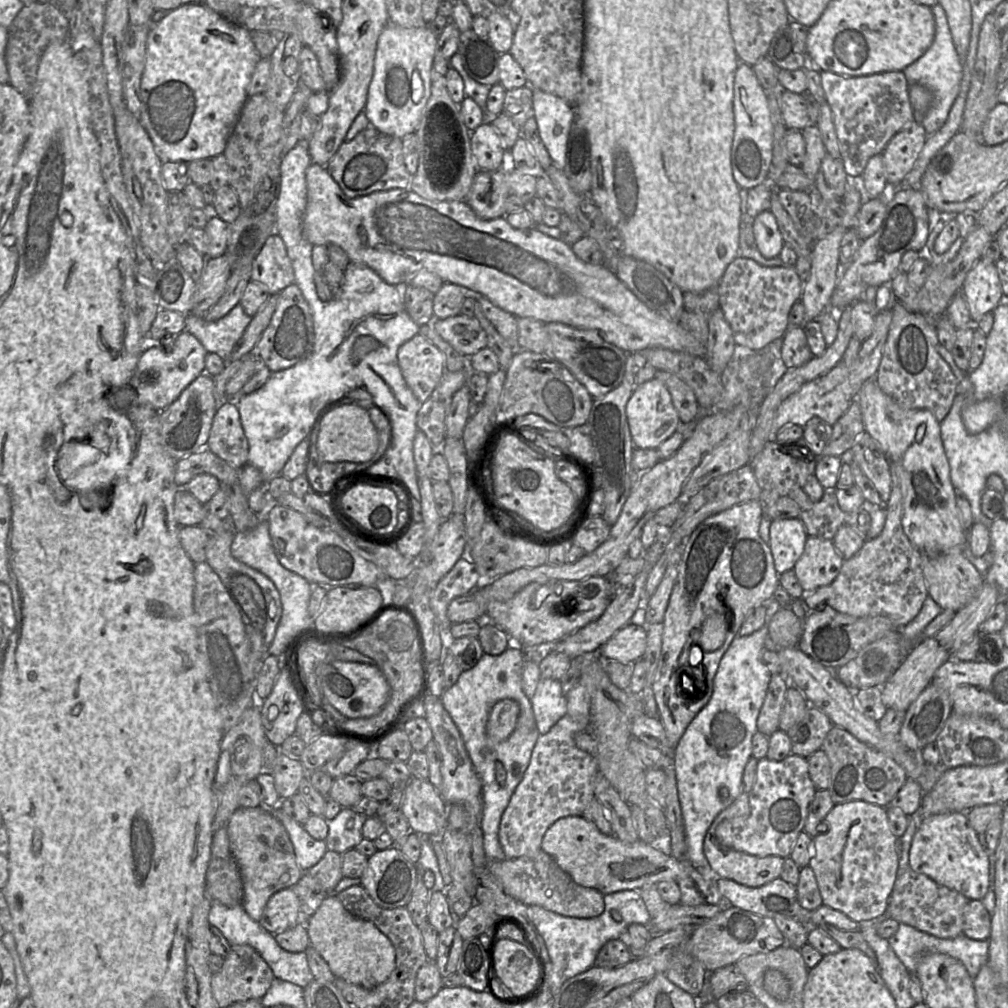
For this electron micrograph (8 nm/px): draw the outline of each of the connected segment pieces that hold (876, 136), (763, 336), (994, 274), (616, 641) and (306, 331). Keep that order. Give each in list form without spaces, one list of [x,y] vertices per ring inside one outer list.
[[[820,71],[825,100],[833,113],[841,159],[852,181],[858,181],[871,157],[882,154],[889,141],[915,120],[909,98],[909,82],[903,71],[866,76],[845,76]]]
[[[737,256],[725,270],[719,284],[719,306],[729,323],[739,351],[759,351],[775,340],[780,340],[790,327],[788,315],[793,304],[802,297],[804,283],[794,266],[767,267],[755,260]]]
[[[979,259],[962,285],[961,292],[966,300],[972,325],[992,311],[1004,300],[1001,282],[995,262]]]
[[[626,624],[599,650],[604,660],[633,664],[643,658],[647,645],[646,626]]]
[[[292,283],[278,294],[270,323],[257,341],[255,352],[270,371],[277,372],[307,359],[314,348],[313,316],[299,287]]]

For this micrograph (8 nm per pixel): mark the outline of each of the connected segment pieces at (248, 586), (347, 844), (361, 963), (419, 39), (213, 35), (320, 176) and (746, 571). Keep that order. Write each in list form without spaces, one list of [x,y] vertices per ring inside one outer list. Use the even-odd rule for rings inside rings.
[[[228,522],[228,529],[223,534],[209,537],[206,546],[206,562],[219,576],[230,598],[238,608],[253,652],[266,654],[267,657],[269,655],[268,649],[282,616],[280,594],[267,576],[239,562],[231,555],[230,549],[235,533],[230,522]]]
[[[348,807],[328,821],[329,831],[325,839],[327,849],[339,854],[355,848],[363,839],[362,827],[368,817]]]
[[[328,894],[304,923],[310,946],[326,961],[336,978],[372,989],[385,982],[394,970],[395,950],[388,937],[372,922],[349,913],[335,894]]]
[[[389,22],[377,40],[374,72],[369,85],[365,114],[378,131],[403,138],[416,132],[431,96],[431,74],[438,36],[424,25],[406,28]]]
[[[191,3],[179,6],[176,9],[165,12],[157,23],[152,23],[149,26],[145,65],[140,81],[141,110],[139,120],[154,146],[156,155],[161,159],[162,163],[167,161],[189,163],[198,159],[211,159],[223,154],[227,140],[248,98],[246,88],[260,58],[261,56],[255,48],[250,31],[227,21],[218,13],[202,4]]]
[[[311,163],[306,170],[307,204],[302,218],[302,235],[312,245],[340,246],[351,262],[374,270],[383,280],[405,286],[420,269],[438,275],[444,282],[465,287],[472,295],[483,295],[518,318],[529,317],[543,323],[560,322],[572,327],[598,330],[605,341],[626,353],[660,347],[706,357],[706,344],[698,341],[680,322],[673,322],[649,309],[605,265],[580,260],[571,245],[550,237],[535,227],[513,228],[506,217],[479,218],[463,201],[430,201],[408,189],[391,189],[348,198],[331,177],[326,166]]]
[[[760,500],[745,501],[743,503],[737,504],[727,510],[724,510],[724,511],[714,514],[712,516],[709,516],[708,518],[706,518],[704,521],[702,521],[697,526],[697,528],[693,531],[693,533],[688,538],[683,539],[683,555],[682,555],[682,559],[680,561],[680,564],[678,567],[677,578],[675,580],[675,583],[674,583],[674,586],[672,589],[672,593],[671,593],[671,596],[669,599],[669,603],[668,603],[665,615],[664,615],[662,648],[661,648],[660,659],[658,662],[658,666],[657,666],[657,670],[656,670],[655,678],[654,678],[654,682],[653,682],[653,695],[654,695],[656,704],[657,704],[659,719],[664,726],[668,742],[673,749],[676,748],[679,740],[681,739],[682,735],[684,734],[684,732],[685,732],[686,728],[688,727],[688,725],[690,724],[690,722],[696,717],[696,715],[709,702],[711,695],[713,693],[714,677],[718,670],[720,661],[721,661],[723,655],[725,654],[725,652],[727,651],[727,649],[729,648],[730,644],[734,640],[734,638],[738,635],[739,629],[740,629],[746,615],[752,608],[760,606],[760,605],[766,605],[772,599],[773,593],[774,593],[775,589],[777,588],[777,586],[779,585],[779,574],[775,570],[771,550],[769,548],[769,545],[766,542],[764,542],[759,535],[759,526],[760,526],[763,516],[764,516],[763,505],[760,502]],[[719,596],[720,596],[720,602],[724,603],[724,600],[725,600],[725,604],[732,610],[731,611],[730,628],[727,632],[725,641],[720,648],[718,648],[715,651],[705,651],[704,649],[702,649],[700,647],[701,654],[702,654],[701,662],[697,666],[693,666],[693,667],[691,667],[689,665],[689,663],[687,663],[687,665],[682,668],[682,675],[687,675],[689,678],[691,678],[696,687],[696,696],[695,697],[689,697],[688,694],[686,694],[684,696],[684,694],[682,692],[682,688],[681,688],[681,677],[679,674],[679,659],[680,659],[682,652],[686,645],[690,646],[689,652],[690,652],[691,646],[699,645],[700,628],[701,628],[702,623],[707,618],[707,616],[709,616],[713,612],[721,609],[721,607],[718,603],[718,599],[717,599],[717,597],[719,598]]]

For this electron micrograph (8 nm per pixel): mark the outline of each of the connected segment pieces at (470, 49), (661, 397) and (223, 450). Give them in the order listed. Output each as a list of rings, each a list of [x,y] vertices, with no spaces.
[[[473,29],[466,30],[464,32],[460,32],[459,42],[458,42],[458,52],[461,55],[462,64],[467,72],[467,74],[476,82],[480,84],[494,86],[499,83],[499,68],[498,61],[500,54],[498,53],[492,43],[490,42],[488,37],[478,36]]]
[[[655,377],[634,389],[626,405],[626,415],[633,443],[640,449],[657,449],[682,425],[668,388]]]
[[[234,401],[218,404],[205,448],[236,469],[248,463],[249,444]]]

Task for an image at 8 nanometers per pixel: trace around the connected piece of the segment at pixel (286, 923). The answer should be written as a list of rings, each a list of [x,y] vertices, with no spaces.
[[[293,888],[274,893],[258,921],[271,934],[285,931],[299,922],[301,922],[300,901]]]

